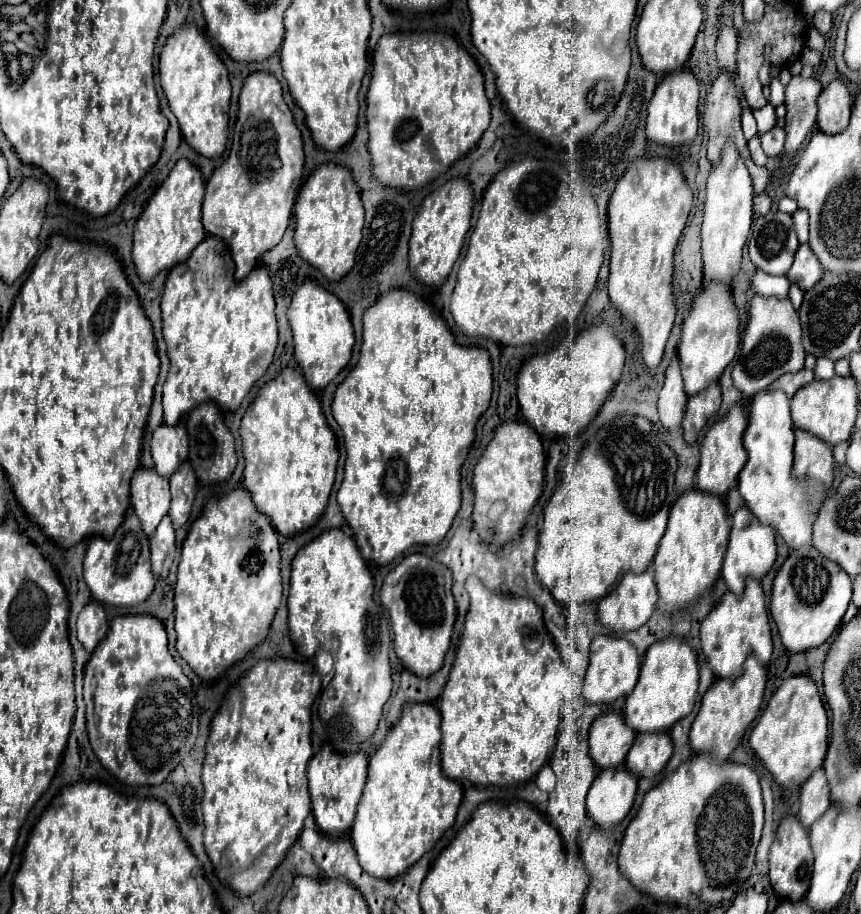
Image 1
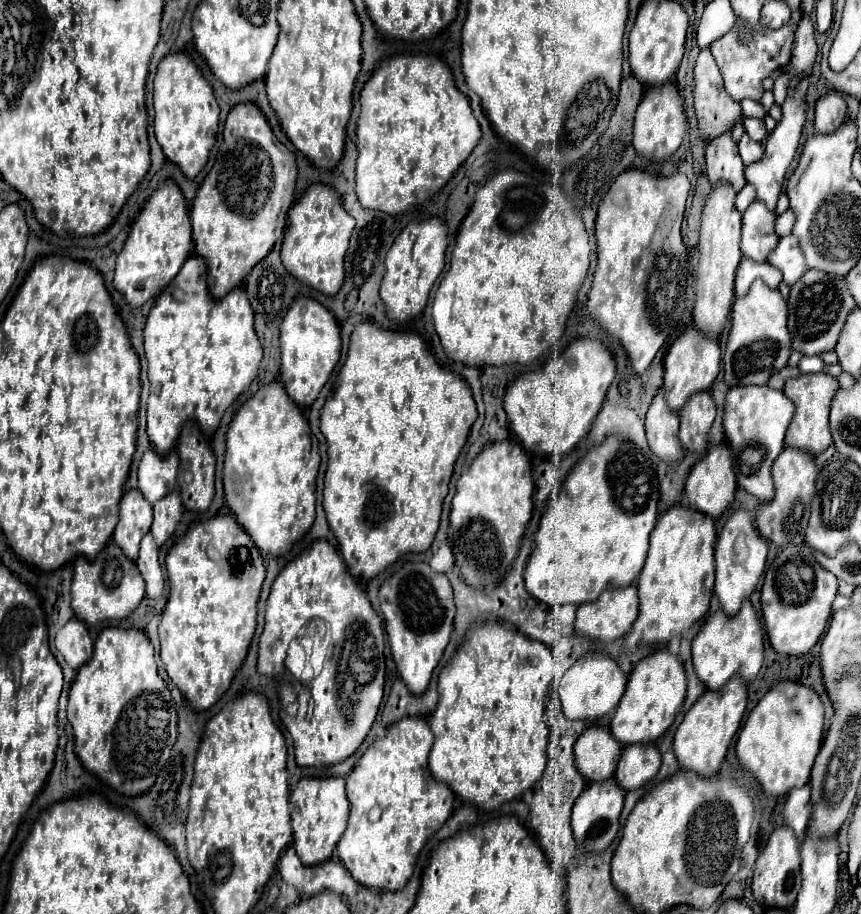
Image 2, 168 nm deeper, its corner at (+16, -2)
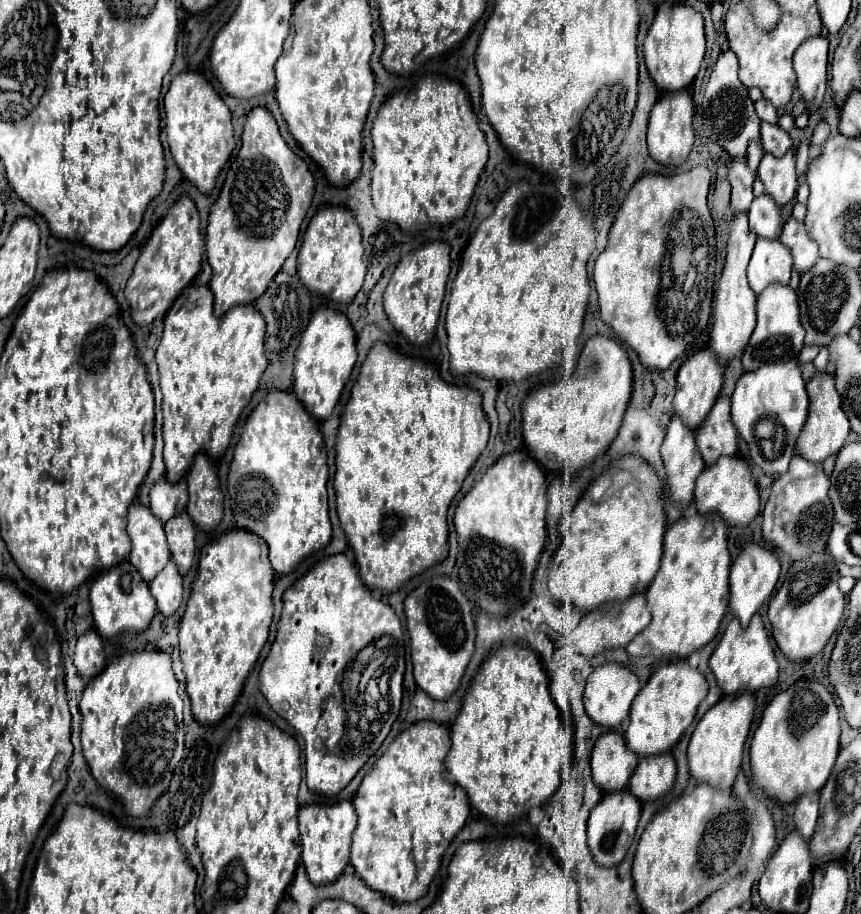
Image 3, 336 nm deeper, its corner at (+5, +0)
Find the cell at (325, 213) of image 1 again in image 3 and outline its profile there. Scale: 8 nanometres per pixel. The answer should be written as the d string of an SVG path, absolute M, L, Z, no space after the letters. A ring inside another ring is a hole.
M345 207L319 209L317 215L311 219L299 249L299 265L297 265L299 281L311 293L323 295L337 303L351 303L363 285L365 273L367 265L363 263L361 229L355 217L351 217L351 211Z

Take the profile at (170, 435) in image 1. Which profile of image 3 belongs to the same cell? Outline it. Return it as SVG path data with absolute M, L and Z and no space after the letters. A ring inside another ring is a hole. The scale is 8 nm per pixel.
M163 479L151 489L151 511L155 513L155 517L159 517L163 523L167 523L169 519L173 519L175 515L185 511L187 497L189 497L189 493L187 493L185 481L171 485Z

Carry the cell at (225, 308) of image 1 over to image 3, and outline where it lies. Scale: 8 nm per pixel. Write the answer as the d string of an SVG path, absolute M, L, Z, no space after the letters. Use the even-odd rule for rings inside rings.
M187 287L175 299L171 309L165 313L165 329L161 343L157 347L157 365L161 375L161 391L163 391L163 459L165 459L165 477L175 483L185 477L189 471L195 453L205 453L211 459L221 459L225 449L231 443L233 427L241 415L241 411L251 401L253 393L259 387L259 379L267 367L263 337L265 337L265 321L261 313L253 305L231 307L223 317L215 317L211 309L211 289L209 287Z

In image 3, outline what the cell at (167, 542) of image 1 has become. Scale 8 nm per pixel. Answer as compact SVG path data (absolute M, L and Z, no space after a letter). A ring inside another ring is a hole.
M173 561L167 563L167 567L155 577L155 581L149 583L149 587L157 601L159 613L163 613L165 617L175 615L183 601L183 579L179 577Z

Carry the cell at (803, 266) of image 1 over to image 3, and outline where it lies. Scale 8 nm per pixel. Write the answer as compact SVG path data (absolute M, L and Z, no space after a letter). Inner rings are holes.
M793 217L787 219L779 239L783 241L785 247L789 247L791 255L793 255L793 267L799 273L803 273L803 269L811 269L811 265L815 265L815 261L819 257L817 243L807 235L805 225L801 221L795 221Z

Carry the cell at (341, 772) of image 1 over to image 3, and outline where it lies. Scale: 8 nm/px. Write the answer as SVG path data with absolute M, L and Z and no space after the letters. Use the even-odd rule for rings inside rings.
M339 801L331 807L325 805L305 805L299 811L299 831L303 841L303 865L307 877L313 885L327 885L333 883L349 863L349 849L351 849L351 835L355 829L357 817L353 809L353 801Z

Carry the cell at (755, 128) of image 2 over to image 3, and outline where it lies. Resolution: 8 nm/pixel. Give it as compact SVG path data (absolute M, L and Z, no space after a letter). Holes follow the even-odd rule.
M761 97L759 101L755 101L755 111L757 111L757 115L759 115L761 121L777 123L777 111L775 111L775 107L771 105L771 101L767 101L765 97Z

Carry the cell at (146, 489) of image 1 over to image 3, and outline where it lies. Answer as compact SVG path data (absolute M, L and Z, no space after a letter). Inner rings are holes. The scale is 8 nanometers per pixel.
M133 503L129 507L129 525L127 525L133 551L129 561L141 573L141 577L151 583L155 575L169 563L169 547L165 541L163 523L151 513L149 507Z

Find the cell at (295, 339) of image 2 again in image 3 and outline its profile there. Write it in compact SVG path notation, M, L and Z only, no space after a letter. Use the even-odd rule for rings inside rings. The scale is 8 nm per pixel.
M319 307L303 337L299 343L299 349L295 351L295 383L293 393L303 403L303 407L309 411L311 417L317 421L325 421L331 417L333 407L341 399L343 387L351 377L353 365L357 361L357 349L355 349L355 331L349 323L349 319L333 309Z

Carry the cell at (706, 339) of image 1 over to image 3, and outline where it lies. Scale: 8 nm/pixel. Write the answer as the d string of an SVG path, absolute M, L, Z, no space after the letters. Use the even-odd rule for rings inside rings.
M711 349L697 351L681 365L681 369L677 373L677 391L675 391L675 399L673 399L675 415L681 417L683 423L691 431L697 431L703 425L703 421L707 419L711 407L715 405L721 385L723 385L723 367L719 365L719 359L715 357L715 353L711 353Z

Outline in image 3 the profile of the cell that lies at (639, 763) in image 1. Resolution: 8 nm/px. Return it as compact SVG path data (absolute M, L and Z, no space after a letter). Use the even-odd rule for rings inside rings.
M671 753L643 757L639 761L639 769L635 769L629 781L629 791L639 801L655 801L673 787L675 775L677 767Z

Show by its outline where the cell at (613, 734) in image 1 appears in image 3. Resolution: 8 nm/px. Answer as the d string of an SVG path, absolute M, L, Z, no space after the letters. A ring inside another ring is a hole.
M611 731L599 737L591 753L593 781L605 793L615 793L627 789L627 781L635 771L639 757L631 753L625 745L623 735Z

